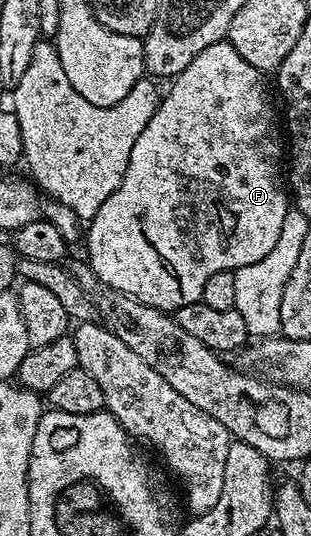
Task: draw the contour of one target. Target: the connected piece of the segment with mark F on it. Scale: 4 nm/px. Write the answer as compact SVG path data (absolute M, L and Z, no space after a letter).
M228 42L208 46L208 50L200 50L196 58L192 58L189 66L173 77L170 93L163 95L152 118L144 126L143 132L136 138L132 146L131 158L128 162L122 184L108 198L94 218L89 221L90 233L86 236L86 252L92 270L100 282L107 283L114 290L146 303L161 312L173 313L180 306L197 304L204 294L204 282L212 278L212 274L229 272L243 268L252 262L260 262L272 246L276 246L276 238L280 238L280 230L284 226L284 218L291 211L292 204L288 199L288 184L284 172L278 167L284 164L284 132L280 120L274 117L274 108L270 105L270 96L266 93L267 77L256 66L244 62L240 54Z

